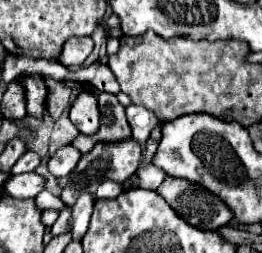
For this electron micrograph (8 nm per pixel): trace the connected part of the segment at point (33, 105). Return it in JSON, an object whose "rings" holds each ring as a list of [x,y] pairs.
{"rings":[[[20,75],[16,81],[24,87],[26,93],[26,113],[42,119],[46,111],[46,99],[48,99],[48,87],[42,75]]]}

